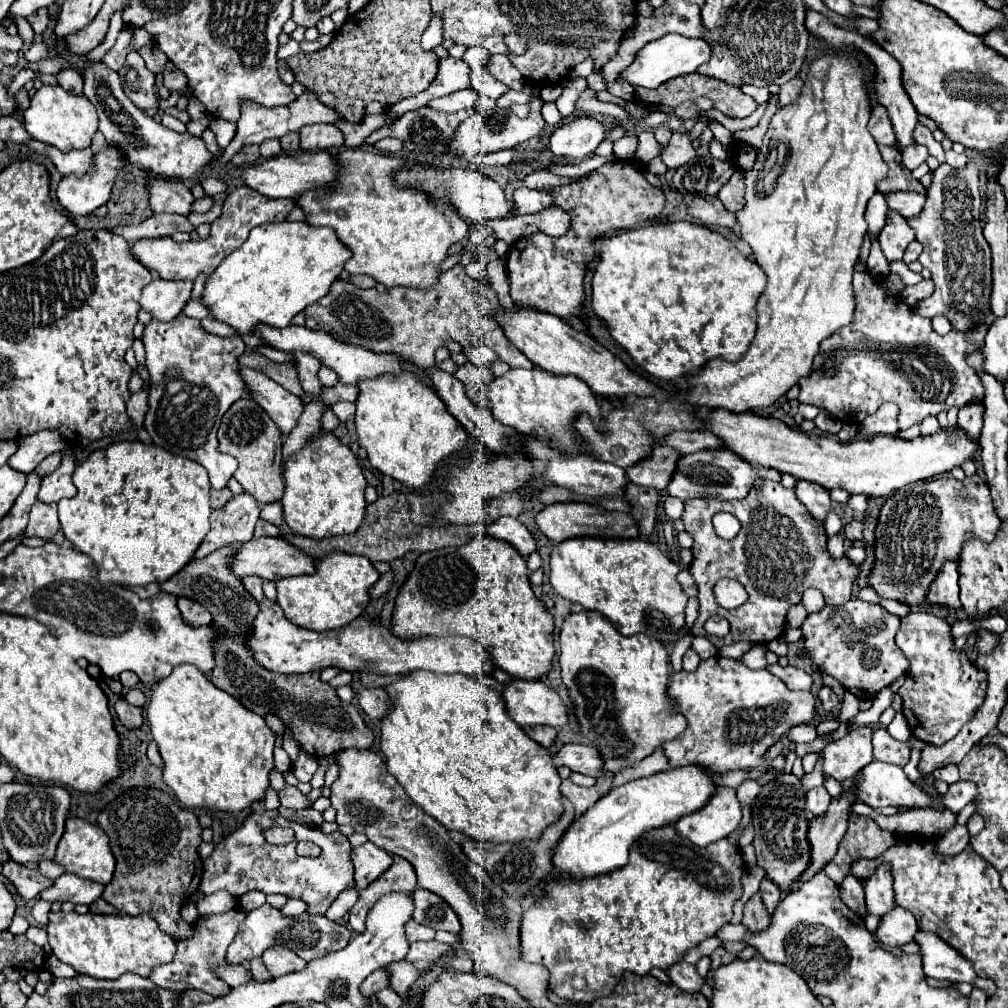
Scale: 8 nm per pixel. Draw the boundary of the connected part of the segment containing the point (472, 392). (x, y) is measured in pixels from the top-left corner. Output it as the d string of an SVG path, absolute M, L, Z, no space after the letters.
M467 363L467 365L461 365L459 371L455 373L457 379L461 379L465 383L465 389L467 389L467 395L477 403L477 405L483 405L483 407L489 407L489 399L481 399L485 389L489 387L489 383L493 381L493 373L491 369L487 367L477 367L473 363Z

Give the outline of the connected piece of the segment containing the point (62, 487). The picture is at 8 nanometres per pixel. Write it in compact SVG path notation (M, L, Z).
M63 449L61 453L63 453L61 465L41 481L41 489L39 489L37 497L45 503L57 503L63 497L73 497L77 491L73 485L73 479L71 479L75 465L77 465L75 453L71 449Z

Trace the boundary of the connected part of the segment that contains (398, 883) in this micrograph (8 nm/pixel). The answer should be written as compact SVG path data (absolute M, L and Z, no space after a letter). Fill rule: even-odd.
M395 857L395 863L391 869L387 869L377 881L373 881L367 889L363 889L359 895L359 901L355 903L355 907L349 911L349 925L357 931L363 933L365 931L365 917L369 913L369 909L373 909L373 905L389 893L413 893L417 889L417 877L415 877L415 869L413 865L409 865L409 861L405 861L403 857Z

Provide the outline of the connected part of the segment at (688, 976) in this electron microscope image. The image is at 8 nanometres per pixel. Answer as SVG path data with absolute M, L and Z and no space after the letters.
M679 961L677 965L669 967L667 975L671 977L671 981L673 981L679 989L683 989L683 991L687 991L687 993L697 993L697 991L701 991L701 987L703 987L703 983L705 983L705 979L697 973L697 967L695 967L695 965L689 965L687 961Z

